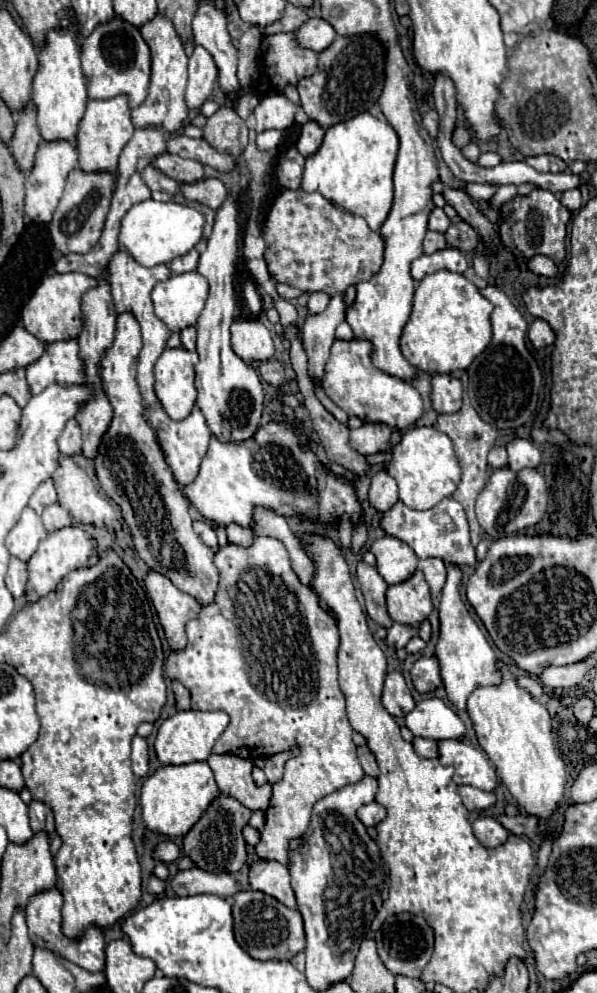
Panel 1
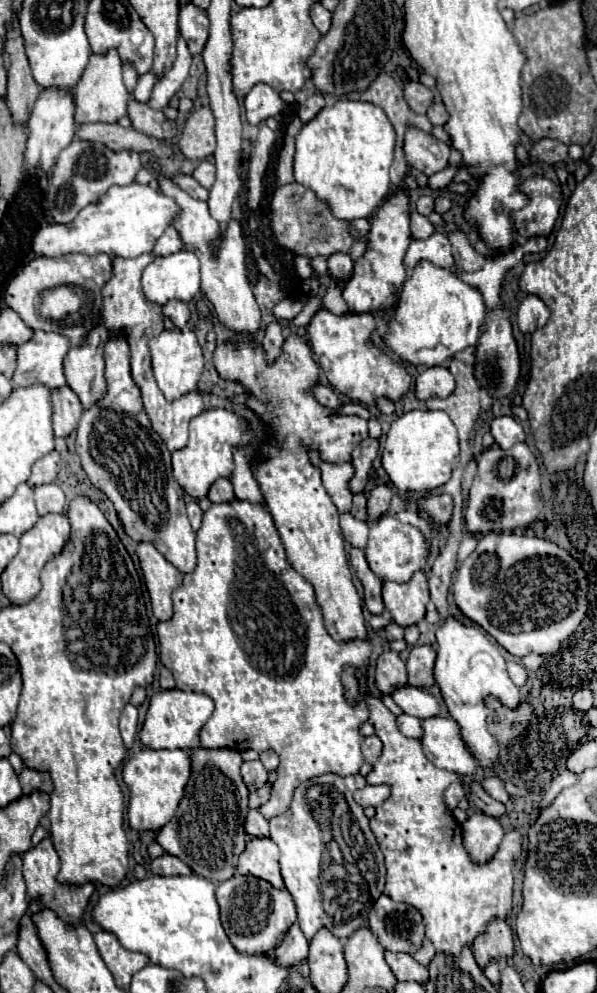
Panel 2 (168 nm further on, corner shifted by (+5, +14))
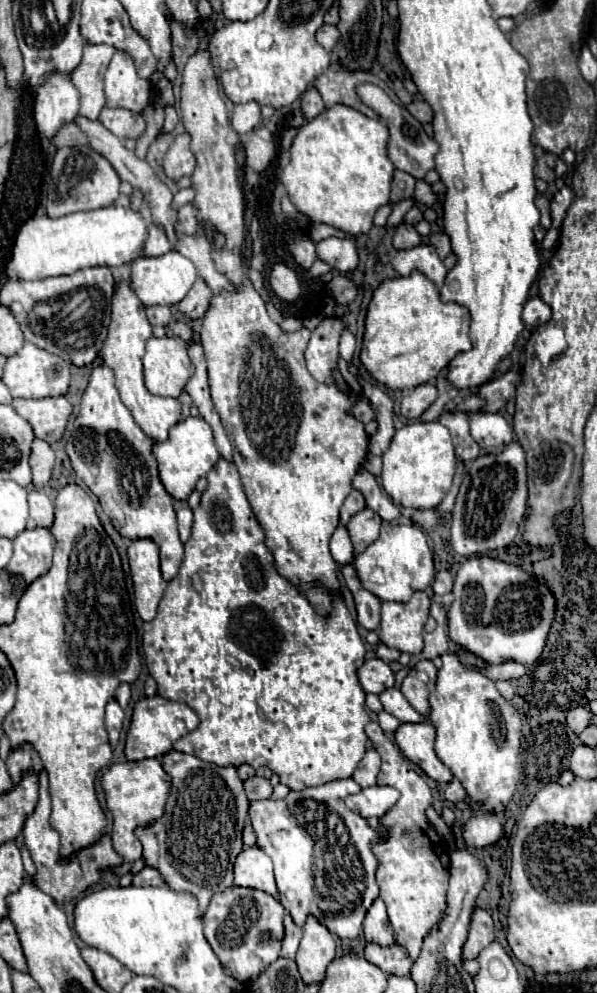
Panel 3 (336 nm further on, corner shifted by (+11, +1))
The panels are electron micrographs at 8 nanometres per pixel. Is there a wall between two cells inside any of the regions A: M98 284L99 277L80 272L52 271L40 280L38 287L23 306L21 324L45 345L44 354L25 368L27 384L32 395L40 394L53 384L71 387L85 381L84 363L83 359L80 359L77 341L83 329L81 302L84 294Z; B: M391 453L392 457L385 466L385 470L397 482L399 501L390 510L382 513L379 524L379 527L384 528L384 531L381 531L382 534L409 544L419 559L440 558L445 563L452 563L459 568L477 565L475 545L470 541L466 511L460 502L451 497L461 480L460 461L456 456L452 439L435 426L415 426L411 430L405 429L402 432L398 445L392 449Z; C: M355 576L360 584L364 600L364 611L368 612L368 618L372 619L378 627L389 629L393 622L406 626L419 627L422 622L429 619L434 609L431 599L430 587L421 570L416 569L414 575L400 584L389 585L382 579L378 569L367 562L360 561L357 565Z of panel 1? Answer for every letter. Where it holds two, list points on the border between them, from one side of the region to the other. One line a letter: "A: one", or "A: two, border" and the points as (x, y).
A: two, border (76, 339), (69, 338), (51, 341), (45, 345)
B: two, border (450, 497), (443, 497), (431, 507), (423, 510), (413, 509), (403, 501), (399, 501)
C: two, border (388, 584), (386, 590), (386, 611), (393, 621)

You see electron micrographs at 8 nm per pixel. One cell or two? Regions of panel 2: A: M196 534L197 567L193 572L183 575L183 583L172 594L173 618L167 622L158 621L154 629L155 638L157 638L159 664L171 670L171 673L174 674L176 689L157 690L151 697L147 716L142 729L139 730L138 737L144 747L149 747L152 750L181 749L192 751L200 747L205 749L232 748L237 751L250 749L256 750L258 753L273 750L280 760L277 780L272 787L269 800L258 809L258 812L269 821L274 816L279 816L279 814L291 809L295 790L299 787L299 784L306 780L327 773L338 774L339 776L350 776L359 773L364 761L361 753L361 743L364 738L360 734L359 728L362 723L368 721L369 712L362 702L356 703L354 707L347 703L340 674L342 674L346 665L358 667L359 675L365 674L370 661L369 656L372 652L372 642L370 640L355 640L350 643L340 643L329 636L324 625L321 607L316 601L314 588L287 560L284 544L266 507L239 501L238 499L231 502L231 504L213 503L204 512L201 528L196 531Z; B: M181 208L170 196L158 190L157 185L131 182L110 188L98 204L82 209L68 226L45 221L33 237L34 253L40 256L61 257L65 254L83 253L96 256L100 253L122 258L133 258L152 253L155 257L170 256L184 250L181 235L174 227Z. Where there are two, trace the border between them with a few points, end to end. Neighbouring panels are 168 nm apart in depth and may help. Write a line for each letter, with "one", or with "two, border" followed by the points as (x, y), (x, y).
A: two, border (176, 689), (206, 693), (214, 703), (211, 715), (199, 730), (200, 746)
B: two, border (173, 225), (168, 226), (158, 237), (152, 247), (152, 252)

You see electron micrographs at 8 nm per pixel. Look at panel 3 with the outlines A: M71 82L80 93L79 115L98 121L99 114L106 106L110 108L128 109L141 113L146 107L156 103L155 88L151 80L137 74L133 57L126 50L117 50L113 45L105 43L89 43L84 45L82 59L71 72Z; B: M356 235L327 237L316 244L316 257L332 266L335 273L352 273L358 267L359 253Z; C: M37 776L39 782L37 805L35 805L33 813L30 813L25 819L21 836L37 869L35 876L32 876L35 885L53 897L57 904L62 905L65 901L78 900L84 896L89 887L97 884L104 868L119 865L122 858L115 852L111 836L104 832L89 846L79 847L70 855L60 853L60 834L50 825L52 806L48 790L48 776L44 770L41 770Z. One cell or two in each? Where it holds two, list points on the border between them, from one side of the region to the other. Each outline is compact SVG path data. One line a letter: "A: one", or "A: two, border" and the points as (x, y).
A: two, border (117, 50), (110, 58), (104, 70), (103, 91), (105, 106)
B: one
C: one

